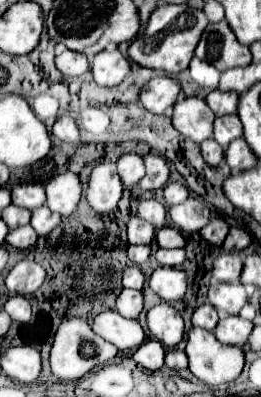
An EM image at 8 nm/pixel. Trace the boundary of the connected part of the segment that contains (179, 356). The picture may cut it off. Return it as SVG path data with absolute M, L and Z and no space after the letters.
M169 348L165 354L165 364L173 370L183 370L187 368L187 354L179 348Z

